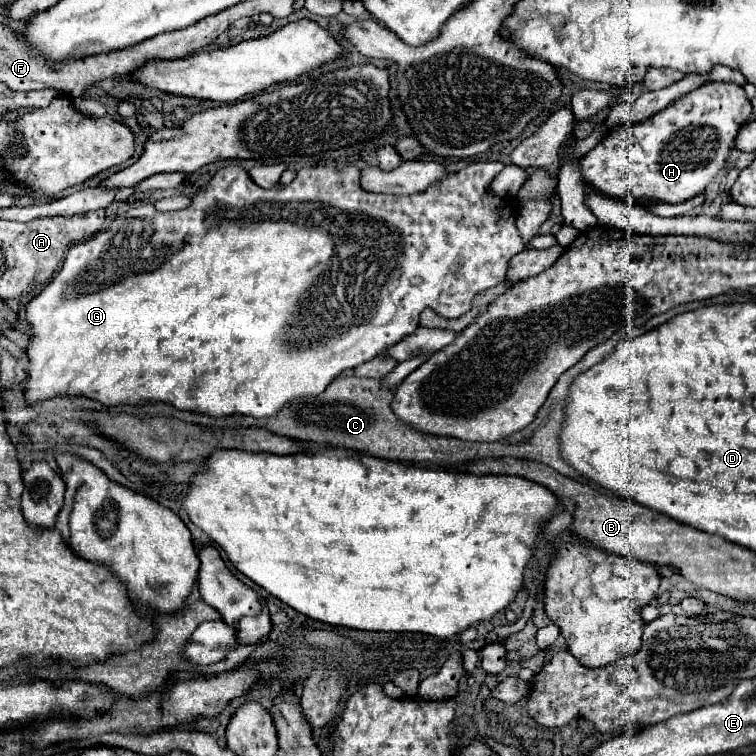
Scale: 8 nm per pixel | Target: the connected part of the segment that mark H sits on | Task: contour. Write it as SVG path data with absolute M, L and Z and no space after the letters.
M706 82L698 90L678 98L666 110L654 114L652 118L636 126L616 126L596 148L582 156L580 170L588 186L610 198L622 198L636 206L650 202L680 204L702 190L714 180L714 176L724 168L726 156L734 144L740 126L750 118L752 106L746 98L742 86L728 82Z

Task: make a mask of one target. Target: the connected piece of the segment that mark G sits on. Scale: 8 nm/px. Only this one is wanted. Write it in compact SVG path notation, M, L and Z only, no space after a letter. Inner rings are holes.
M502 162L468 164L466 168L448 174L448 178L442 178L442 182L434 182L434 186L428 186L424 192L412 196L394 196L362 190L360 170L356 166L344 166L342 170L332 166L302 166L292 184L278 184L270 190L256 186L242 166L226 166L218 170L210 184L194 196L192 206L184 210L158 212L152 204L130 208L126 214L116 216L110 226L94 238L72 246L64 258L62 270L46 288L42 288L40 294L28 300L26 322L30 326L30 342L26 346L26 356L30 364L24 380L26 404L34 406L36 402L56 396L86 396L100 402L104 408L118 404L140 406L146 402L166 402L178 410L208 414L210 418L232 414L264 418L274 416L292 398L322 394L322 390L326 390L326 386L338 374L372 360L400 342L404 336L412 334L418 328L422 310L432 308L444 318L460 318L470 310L476 294L506 280L506 266L510 258L522 252L524 246L514 224L514 204L508 198L502 200L500 196L492 196L488 192L492 178L502 172L502 168ZM290 338L302 338L302 344L294 344Z

